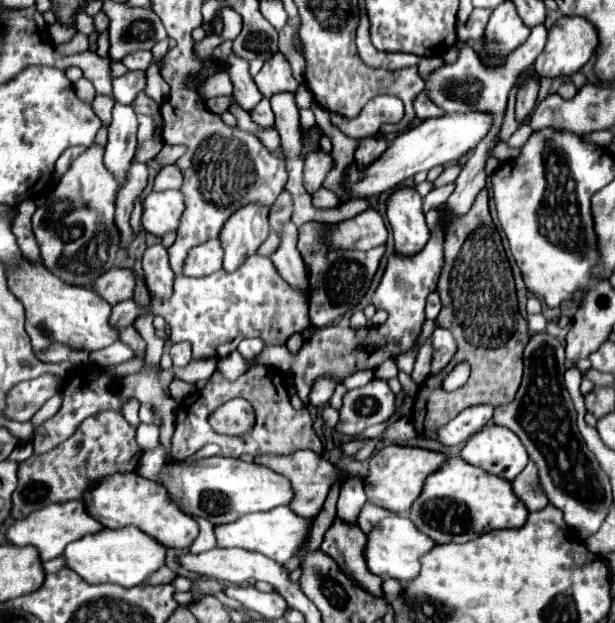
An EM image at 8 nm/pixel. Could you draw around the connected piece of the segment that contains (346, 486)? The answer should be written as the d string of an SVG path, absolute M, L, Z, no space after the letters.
M348 476L344 480L344 484L340 486L340 498L338 498L338 518L348 522L348 524L356 524L358 514L362 510L362 506L366 504L366 494L364 494L364 486L360 484L360 476Z

